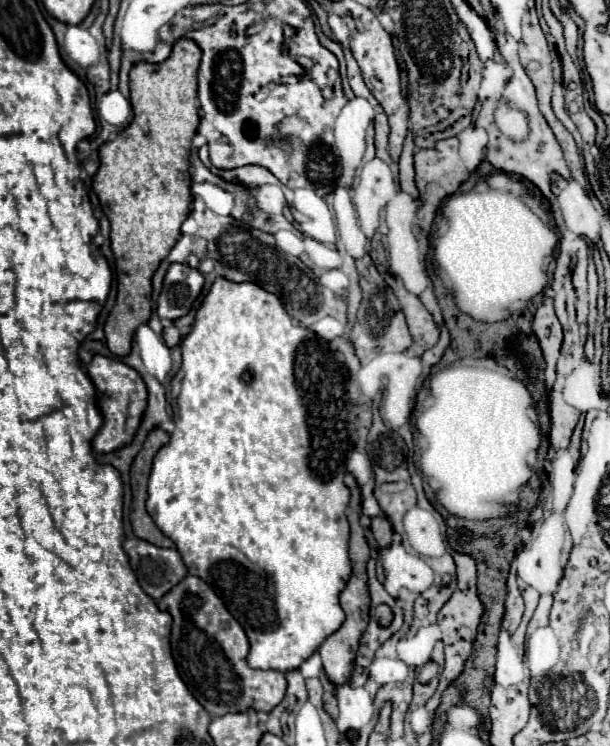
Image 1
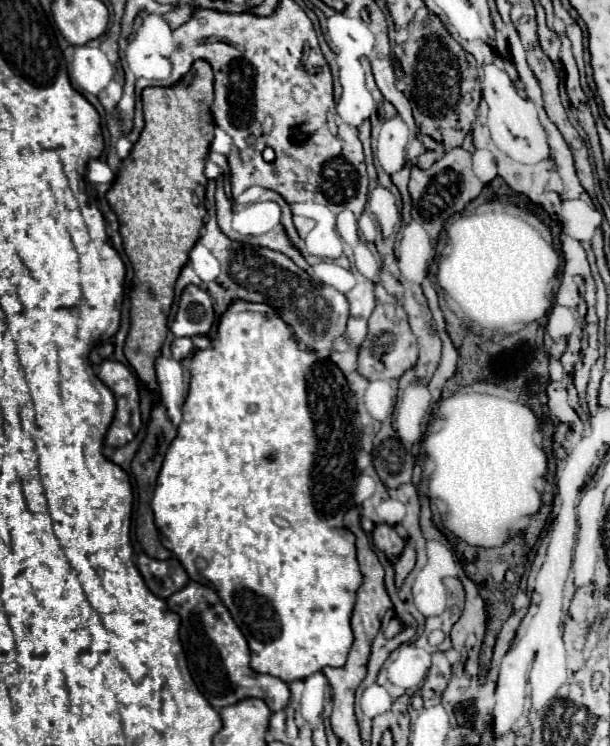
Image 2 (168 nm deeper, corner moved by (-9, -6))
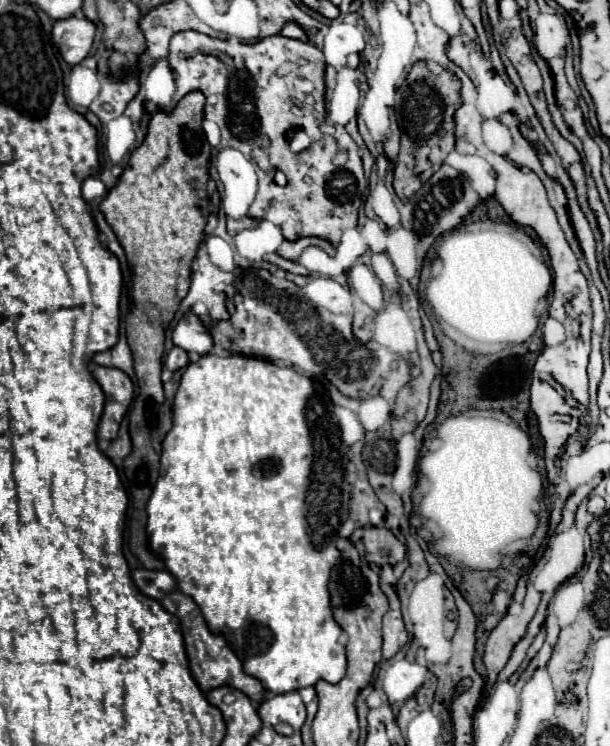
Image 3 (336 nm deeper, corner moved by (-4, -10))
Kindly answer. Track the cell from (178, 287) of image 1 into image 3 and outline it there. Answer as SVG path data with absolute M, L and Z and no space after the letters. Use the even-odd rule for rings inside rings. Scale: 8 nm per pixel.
M192 310L186 312L182 320L178 320L174 332L172 332L172 342L186 350L186 352L196 352L196 354L208 354L214 346L210 330L202 324L198 314Z

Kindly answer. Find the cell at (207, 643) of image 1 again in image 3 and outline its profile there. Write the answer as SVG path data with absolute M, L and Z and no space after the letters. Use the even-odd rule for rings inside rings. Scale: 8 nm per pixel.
M174 590L162 600L162 606L176 606L176 616L180 620L180 628L182 628L182 636L184 636L184 646L186 646L190 674L196 680L196 684L202 688L202 692L210 692L210 690L220 688L220 686L230 686L230 688L236 688L236 690L244 692L256 704L266 700L266 688L262 686L262 682L258 678L254 678L254 676L244 674L242 662L234 656L230 646L226 644L224 634L214 636L214 632L210 632L202 612L198 612L198 606L194 604L194 600L190 600L190 596L182 594L180 590ZM208 642L212 642L216 646L216 650L212 650L208 646Z

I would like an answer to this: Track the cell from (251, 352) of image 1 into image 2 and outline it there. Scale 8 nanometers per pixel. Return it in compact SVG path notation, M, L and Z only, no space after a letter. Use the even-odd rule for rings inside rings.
M235 302L219 322L217 338L211 340L209 348L195 350L191 358L191 382L189 394L183 404L183 422L179 424L177 438L171 442L167 450L167 460L157 478L157 488L151 500L151 508L155 514L155 526L163 540L163 546L175 554L185 572L209 586L217 592L221 602L231 612L235 624L241 628L249 650L251 650L251 668L261 674L271 674L281 678L283 682L295 682L309 678L315 672L321 672L325 666L341 668L347 660L349 648L353 644L353 632L349 626L353 604L355 604L355 588L361 584L361 572L355 558L355 534L343 526L343 518L353 498L353 482L355 482L355 424L353 424L353 408L351 408L351 390L341 374L341 370L331 360L321 360L311 350L301 350L297 340L293 338L287 324L279 318L279 314L267 304L251 304L251 302ZM205 558L207 568L195 568L195 560Z

